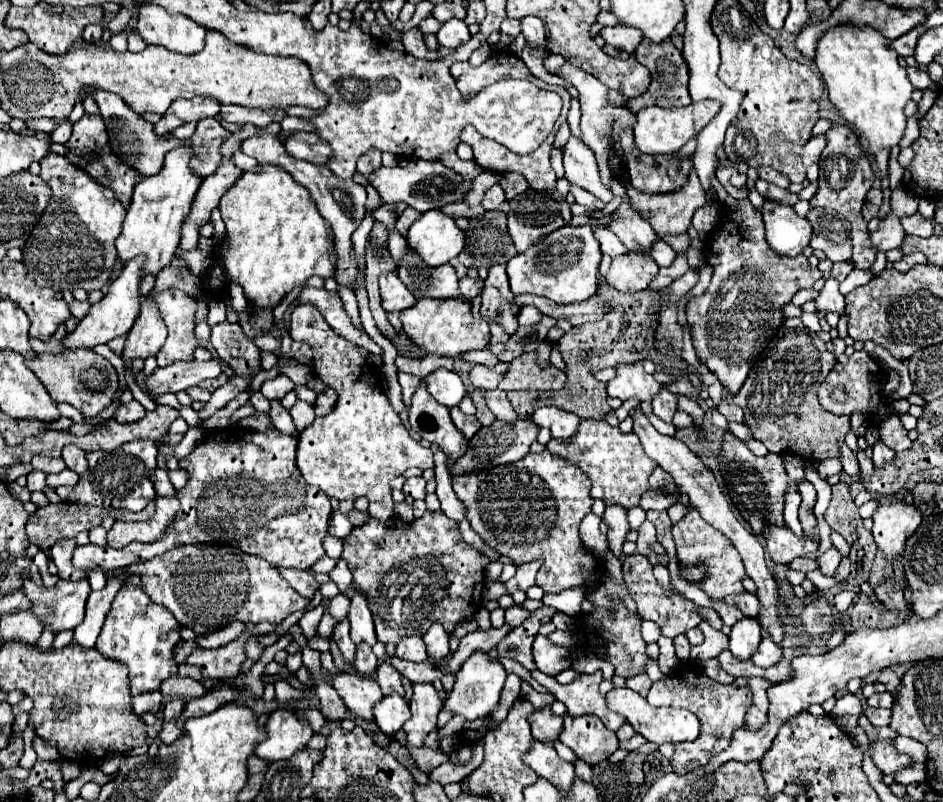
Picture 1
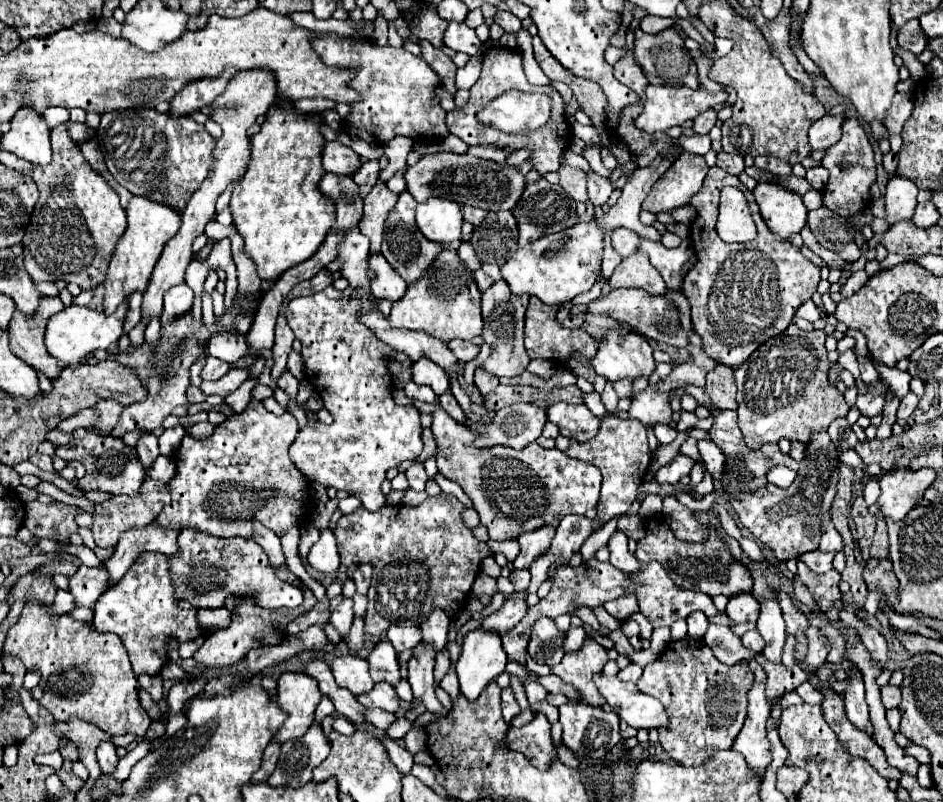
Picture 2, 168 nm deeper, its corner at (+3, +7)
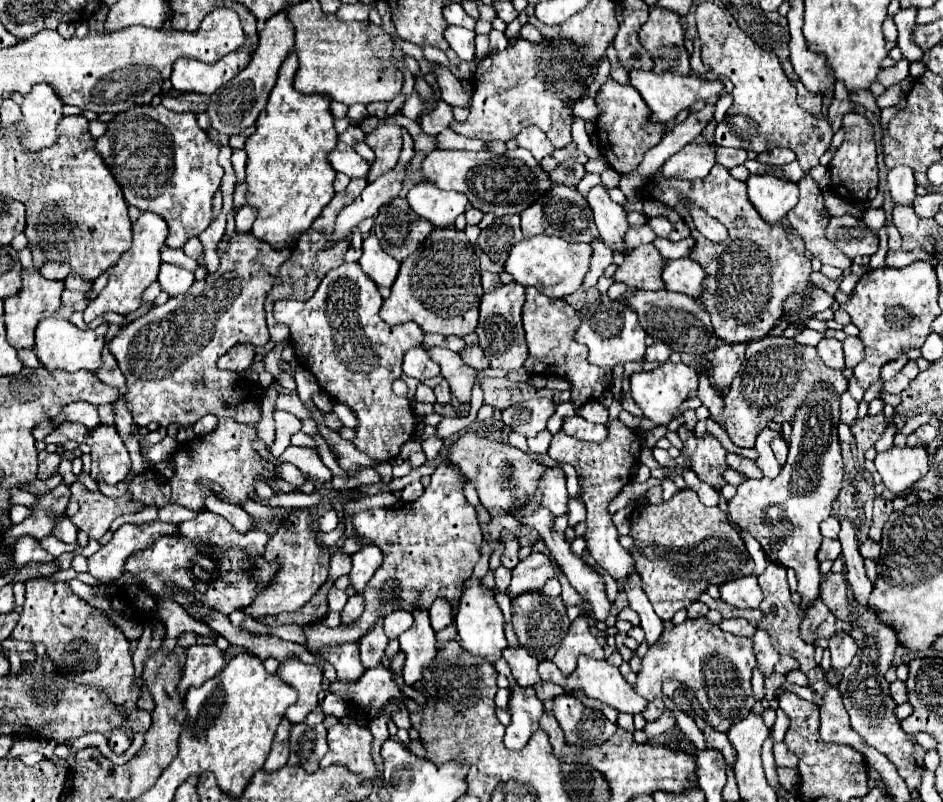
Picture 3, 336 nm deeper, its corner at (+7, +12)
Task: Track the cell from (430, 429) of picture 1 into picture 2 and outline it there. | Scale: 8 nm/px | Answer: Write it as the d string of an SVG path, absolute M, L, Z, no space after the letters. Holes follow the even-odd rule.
M441 407L433 413L431 431L437 441L437 469L451 481L459 483L463 491L473 499L473 505L481 517L481 523L487 525L489 537L493 541L517 539L521 533L537 529L545 523L553 523L555 517L561 519L563 515L577 513L591 509L599 501L599 487L601 487L601 473L595 465L583 463L579 459L565 457L559 449L543 449L537 443L531 443L519 451L507 449L503 445L495 447L473 447L473 439L477 437L475 431L469 431L465 425L455 423Z

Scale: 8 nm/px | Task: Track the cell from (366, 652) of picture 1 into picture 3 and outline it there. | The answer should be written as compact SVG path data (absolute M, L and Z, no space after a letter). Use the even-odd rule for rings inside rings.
M351 596L341 612L341 624L351 624L363 614L363 596Z

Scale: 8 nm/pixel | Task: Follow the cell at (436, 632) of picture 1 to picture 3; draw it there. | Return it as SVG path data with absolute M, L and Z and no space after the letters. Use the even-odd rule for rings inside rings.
M437 598L437 600L433 602L433 606L429 608L429 616L431 616L431 626L433 626L433 630L439 632L439 630L443 630L445 626L451 624L451 620L453 620L453 610L451 610L451 606L447 604L447 600Z

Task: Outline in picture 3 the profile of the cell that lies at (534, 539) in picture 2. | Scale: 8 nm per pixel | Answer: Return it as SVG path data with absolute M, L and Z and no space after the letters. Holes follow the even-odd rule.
M549 468L547 476L543 476L543 484L539 486L539 496L535 496L535 504L549 508L553 516L563 516L567 512L567 500L563 470Z

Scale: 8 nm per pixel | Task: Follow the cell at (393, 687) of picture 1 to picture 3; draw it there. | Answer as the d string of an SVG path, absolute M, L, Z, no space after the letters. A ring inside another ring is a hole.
M375 624L375 628L371 628L371 632L367 632L367 636L363 636L359 640L361 646L361 662L365 668L375 668L383 662L385 656L385 648L387 648L389 638L383 632L383 624Z

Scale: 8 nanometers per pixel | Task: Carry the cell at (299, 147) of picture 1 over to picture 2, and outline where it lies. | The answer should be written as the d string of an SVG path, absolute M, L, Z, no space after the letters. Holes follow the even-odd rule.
M331 141L325 143L323 149L323 169L327 173L335 173L335 175L353 175L361 169L361 157L347 145L339 143L339 141Z

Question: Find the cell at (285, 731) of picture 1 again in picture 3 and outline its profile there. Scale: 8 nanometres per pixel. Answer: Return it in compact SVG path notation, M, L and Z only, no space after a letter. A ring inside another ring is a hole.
M283 660L277 668L277 676L297 690L299 698L293 706L287 708L285 718L291 724L299 724L305 716L317 706L317 694L321 690L323 670L313 668L309 664L299 664L299 660Z

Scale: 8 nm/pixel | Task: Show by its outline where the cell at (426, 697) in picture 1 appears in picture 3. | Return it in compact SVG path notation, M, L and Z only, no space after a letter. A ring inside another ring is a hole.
M415 610L413 612L415 624L411 630L403 632L399 636L401 642L401 652L405 652L405 684L415 684L417 680L423 678L423 670L435 660L437 648L435 648L435 632L429 624L427 610Z

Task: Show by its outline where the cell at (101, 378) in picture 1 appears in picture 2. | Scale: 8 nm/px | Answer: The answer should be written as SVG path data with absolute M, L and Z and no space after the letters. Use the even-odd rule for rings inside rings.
M43 297L43 301L39 301L39 309L35 311L35 317L27 317L27 315L15 311L15 315L9 323L11 351L19 359L23 359L27 365L31 365L35 371L45 373L49 379L57 379L61 367L47 353L43 335L45 335L47 319L55 311L61 311L63 307L65 305L59 297Z

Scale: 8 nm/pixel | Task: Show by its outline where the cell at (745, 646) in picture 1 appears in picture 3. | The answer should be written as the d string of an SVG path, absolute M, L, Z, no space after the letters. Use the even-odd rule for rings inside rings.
M745 576L743 580L731 580L719 586L721 600L733 608L759 608L763 594L755 576Z

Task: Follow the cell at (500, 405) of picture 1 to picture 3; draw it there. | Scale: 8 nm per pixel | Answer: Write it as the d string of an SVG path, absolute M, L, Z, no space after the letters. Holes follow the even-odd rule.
M467 346L467 348L463 350L461 358L463 358L465 364L469 364L469 366L475 368L475 370L485 370L485 368L489 368L489 360L485 358L485 354L483 354L483 350L481 350L479 346Z

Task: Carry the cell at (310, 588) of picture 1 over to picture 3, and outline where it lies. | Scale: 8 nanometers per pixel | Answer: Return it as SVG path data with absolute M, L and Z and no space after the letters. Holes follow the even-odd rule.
M211 496L211 500L207 500L207 510L213 512L213 514L223 516L225 520L229 520L239 532L249 532L249 530L257 528L257 522L241 506L223 502L217 496Z

